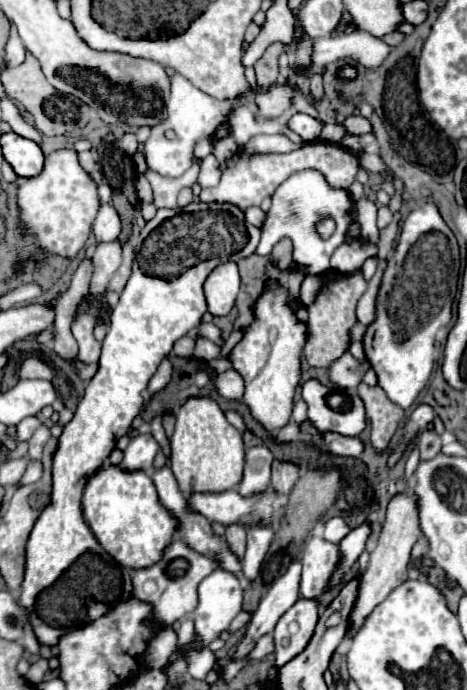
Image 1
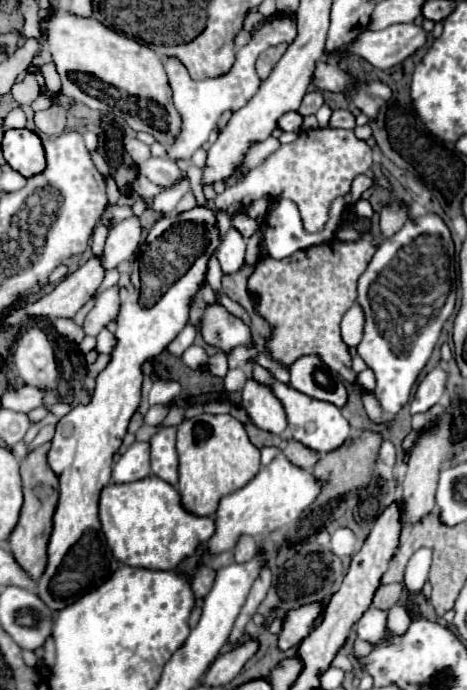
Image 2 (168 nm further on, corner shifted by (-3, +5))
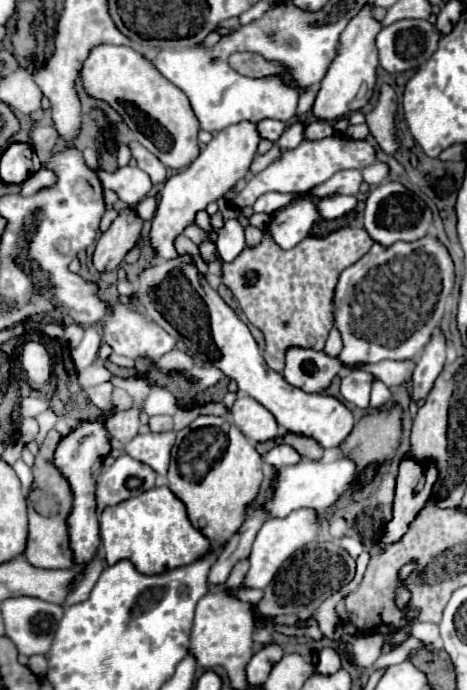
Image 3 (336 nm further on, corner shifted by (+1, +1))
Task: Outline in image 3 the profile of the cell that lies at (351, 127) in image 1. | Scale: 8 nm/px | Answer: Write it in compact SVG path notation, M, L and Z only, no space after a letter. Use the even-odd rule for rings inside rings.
M312 121L304 127L304 139L310 139L310 141L324 139L324 137L330 137L330 135L334 135L334 129L326 121Z

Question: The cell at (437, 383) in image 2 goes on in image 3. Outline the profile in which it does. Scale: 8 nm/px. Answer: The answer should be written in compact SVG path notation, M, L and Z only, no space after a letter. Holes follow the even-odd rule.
M436 331L430 337L428 345L424 347L422 355L418 357L418 365L414 369L414 377L412 377L414 391L412 393L416 401L424 399L430 393L436 377L440 375L444 367L444 361L446 361L446 337L442 331Z

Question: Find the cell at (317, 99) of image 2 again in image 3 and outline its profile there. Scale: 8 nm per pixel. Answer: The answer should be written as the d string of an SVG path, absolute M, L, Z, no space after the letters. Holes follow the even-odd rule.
M294 121L294 123L280 135L280 139L276 141L276 145L278 145L280 149L294 149L294 147L298 147L298 143L302 143L302 139L304 139L304 123Z

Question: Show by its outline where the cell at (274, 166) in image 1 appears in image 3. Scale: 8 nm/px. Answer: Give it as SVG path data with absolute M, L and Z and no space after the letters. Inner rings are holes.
M326 137L320 141L302 141L296 149L292 151L284 151L282 159L274 161L270 167L266 167L264 171L256 173L246 187L242 189L242 193L232 201L232 205L236 207L246 207L246 205L254 205L256 199L268 191L276 191L276 193L294 193L294 191L308 191L314 185L324 183L326 179L330 179L336 171L342 169L358 169L362 171L366 165L376 161L376 151L368 141L356 141L350 137Z

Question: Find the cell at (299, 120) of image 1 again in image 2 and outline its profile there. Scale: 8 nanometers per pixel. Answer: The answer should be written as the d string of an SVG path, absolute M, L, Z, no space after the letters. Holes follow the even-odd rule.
M290 111L290 113L286 113L286 115L280 117L278 127L282 131L296 131L296 129L302 127L302 115L298 111Z

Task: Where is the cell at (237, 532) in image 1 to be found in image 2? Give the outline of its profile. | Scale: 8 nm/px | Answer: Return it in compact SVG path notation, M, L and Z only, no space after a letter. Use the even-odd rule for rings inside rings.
M242 535L234 547L234 557L238 563L246 563L256 555L256 551L258 551L256 539L250 535Z

